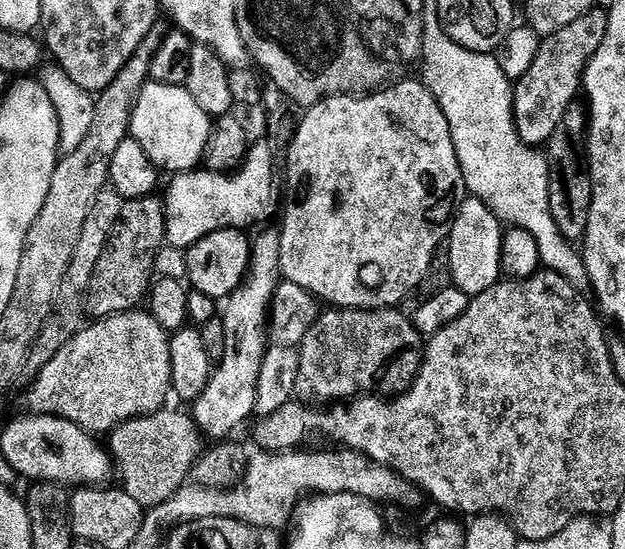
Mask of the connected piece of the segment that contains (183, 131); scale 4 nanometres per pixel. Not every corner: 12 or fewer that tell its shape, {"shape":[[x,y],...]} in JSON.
{"shape":[[147,81],[129,138],[159,172],[202,162],[211,115],[185,86]]}

